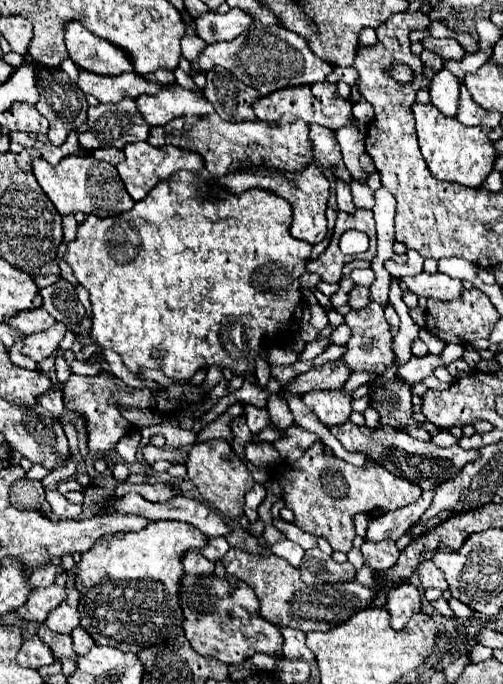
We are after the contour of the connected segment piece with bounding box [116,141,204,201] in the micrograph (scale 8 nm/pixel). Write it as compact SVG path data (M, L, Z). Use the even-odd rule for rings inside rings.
M140 141L140 143L130 143L126 145L124 149L124 161L116 165L118 173L120 173L120 179L124 181L126 185L126 191L130 193L130 197L134 201L140 201L144 199L154 187L158 181L162 179L168 179L170 175L174 175L176 171L194 171L194 173L202 173L204 171L204 163L202 163L202 157L194 151L188 151L188 149L180 149L180 147L174 147L174 145L166 145L166 147L152 147L150 143L146 141Z

